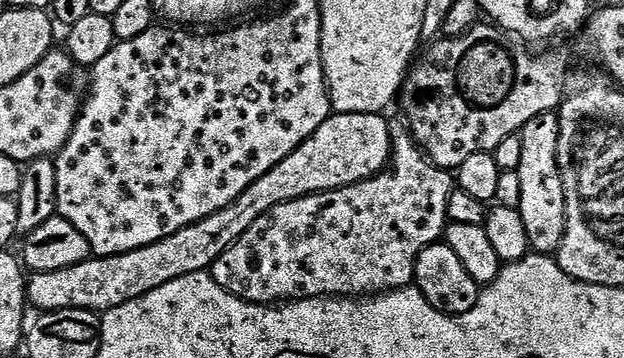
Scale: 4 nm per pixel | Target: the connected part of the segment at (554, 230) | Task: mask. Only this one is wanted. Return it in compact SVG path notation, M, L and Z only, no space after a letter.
M545 113L522 128L523 154L516 170L522 188L518 214L524 219L530 248L538 255L557 254L566 234L566 200L564 183L558 170L558 118Z

